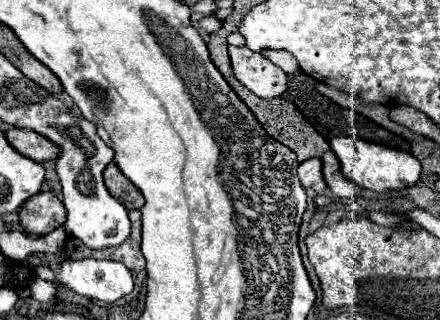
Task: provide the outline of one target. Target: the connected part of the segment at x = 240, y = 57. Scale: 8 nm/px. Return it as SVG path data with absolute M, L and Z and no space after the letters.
M244 45L230 47L228 53L236 79L254 95L262 99L274 99L288 89L288 75L262 53L254 53Z

